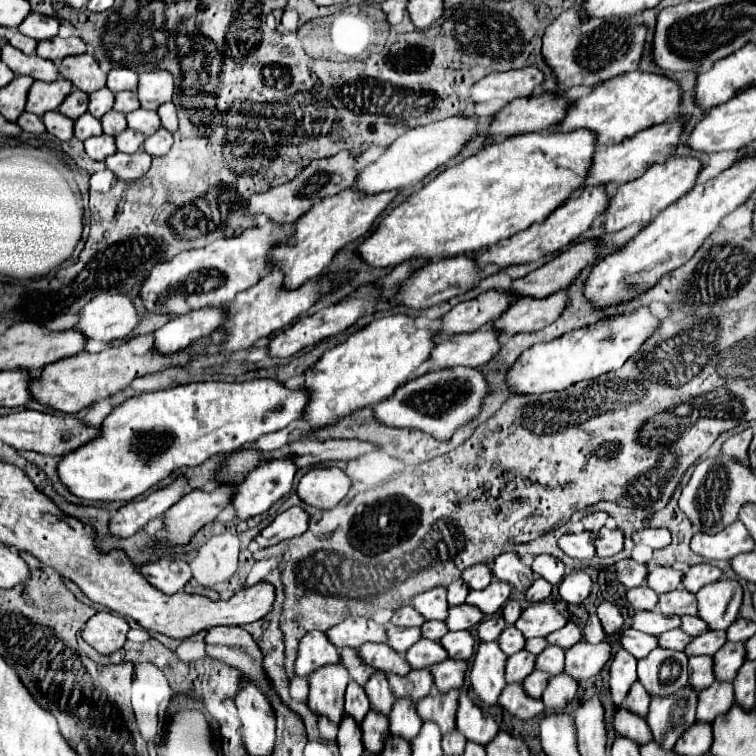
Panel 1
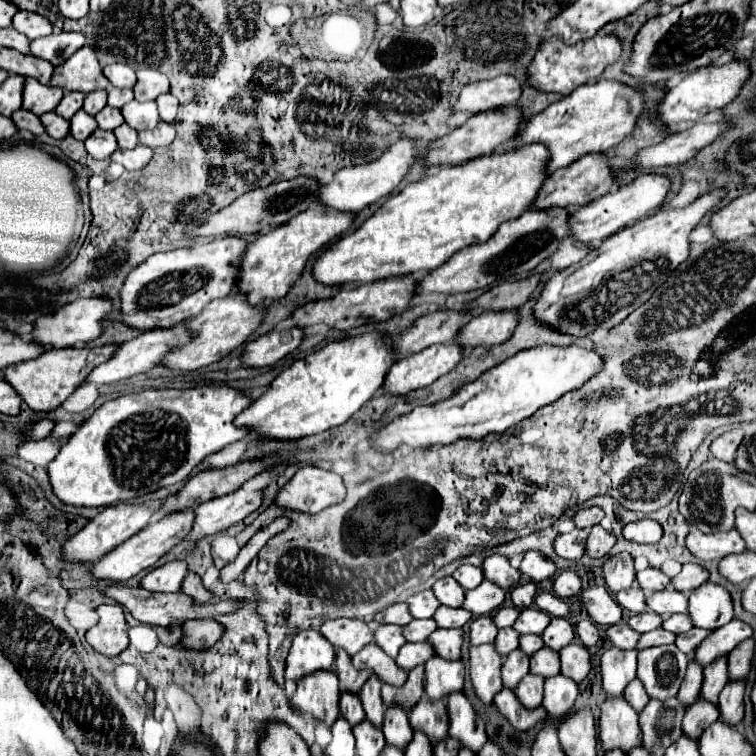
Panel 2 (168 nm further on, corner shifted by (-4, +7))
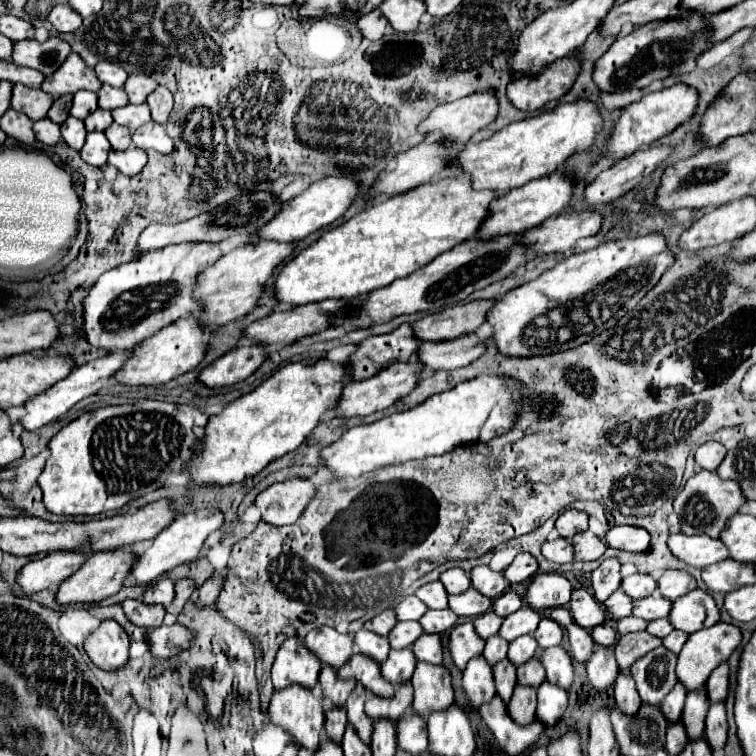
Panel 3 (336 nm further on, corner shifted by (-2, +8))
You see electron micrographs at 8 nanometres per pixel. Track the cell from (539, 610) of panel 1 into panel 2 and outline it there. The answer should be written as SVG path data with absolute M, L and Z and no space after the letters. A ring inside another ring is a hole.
M528 607L528 609L522 609L516 623L512 625L520 635L526 635L526 633L534 633L534 635L542 635L542 631L546 629L546 625L550 623L550 615L544 613L544 611L538 611L534 607Z

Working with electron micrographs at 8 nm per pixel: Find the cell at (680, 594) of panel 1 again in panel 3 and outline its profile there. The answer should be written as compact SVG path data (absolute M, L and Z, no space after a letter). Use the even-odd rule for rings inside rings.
M654 594L644 600L636 600L632 614L652 622L656 618L666 618L670 614L670 610L672 610L672 602L664 600L664 596L660 596L660 594Z

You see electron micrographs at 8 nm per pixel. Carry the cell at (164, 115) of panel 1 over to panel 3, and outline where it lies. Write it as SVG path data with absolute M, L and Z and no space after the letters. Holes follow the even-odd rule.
M158 86L150 96L148 96L148 106L152 108L152 120L158 124L164 124L168 120L168 114L172 112L172 92L164 86Z

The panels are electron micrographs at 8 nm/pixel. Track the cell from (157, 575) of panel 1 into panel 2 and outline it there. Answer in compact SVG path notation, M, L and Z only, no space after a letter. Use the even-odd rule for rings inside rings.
M170 561L164 563L162 567L150 571L142 581L140 587L156 593L176 593L180 591L180 583L184 575L188 573L184 561Z

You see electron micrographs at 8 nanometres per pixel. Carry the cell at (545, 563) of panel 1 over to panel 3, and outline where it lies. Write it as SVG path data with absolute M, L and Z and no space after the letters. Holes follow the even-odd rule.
M520 552L514 562L504 570L504 576L510 584L514 582L526 582L538 572L538 562L530 552Z

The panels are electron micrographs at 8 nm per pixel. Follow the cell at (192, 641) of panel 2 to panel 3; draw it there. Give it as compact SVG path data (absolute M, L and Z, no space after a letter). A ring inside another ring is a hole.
M182 624L160 626L148 632L150 652L158 658L178 656L184 648L192 646L192 632L188 632Z

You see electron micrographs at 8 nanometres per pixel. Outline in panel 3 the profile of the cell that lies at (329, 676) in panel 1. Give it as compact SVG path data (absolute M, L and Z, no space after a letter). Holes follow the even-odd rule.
M292 684L282 690L274 690L268 706L268 718L292 734L294 742L306 748L318 748L320 734L324 730L324 698L316 696L308 688Z

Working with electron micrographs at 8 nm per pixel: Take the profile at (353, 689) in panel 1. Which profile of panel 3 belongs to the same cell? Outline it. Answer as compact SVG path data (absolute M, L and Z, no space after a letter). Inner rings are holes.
M332 708L326 712L326 734L328 738L332 738L334 742L340 742L344 736L344 728L348 724L348 716L344 712L344 708Z

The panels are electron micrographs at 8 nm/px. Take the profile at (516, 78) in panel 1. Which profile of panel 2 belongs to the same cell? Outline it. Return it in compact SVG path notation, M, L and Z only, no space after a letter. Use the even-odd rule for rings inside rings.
M500 75L488 81L470 83L462 89L454 111L466 111L466 113L480 113L480 111L492 111L510 107L520 99L520 83L512 75Z

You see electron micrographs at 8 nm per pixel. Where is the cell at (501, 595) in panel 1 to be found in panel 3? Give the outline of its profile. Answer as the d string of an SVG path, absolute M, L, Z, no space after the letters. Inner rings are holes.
M470 588L468 592L450 596L450 610L454 610L458 616L478 616L484 614L492 608L492 600L488 596L480 596L480 592L476 592L474 588Z

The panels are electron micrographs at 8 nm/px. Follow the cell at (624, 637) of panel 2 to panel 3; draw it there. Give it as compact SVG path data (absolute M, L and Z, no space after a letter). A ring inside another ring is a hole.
M600 624L600 626L596 626L594 630L592 630L592 640L594 642L598 642L598 644L602 644L602 646L606 646L606 648L610 648L610 646L614 646L616 644L616 638L618 638L618 632L616 632L616 628L614 626L610 626L610 624Z

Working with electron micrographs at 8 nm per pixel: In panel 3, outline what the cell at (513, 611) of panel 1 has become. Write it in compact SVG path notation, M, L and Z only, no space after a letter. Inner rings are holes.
M490 610L488 614L482 614L482 616L478 616L478 618L474 620L474 628L476 628L476 632L486 640L488 636L498 634L502 622L504 622L504 618L502 618L502 616L496 616L496 614Z

